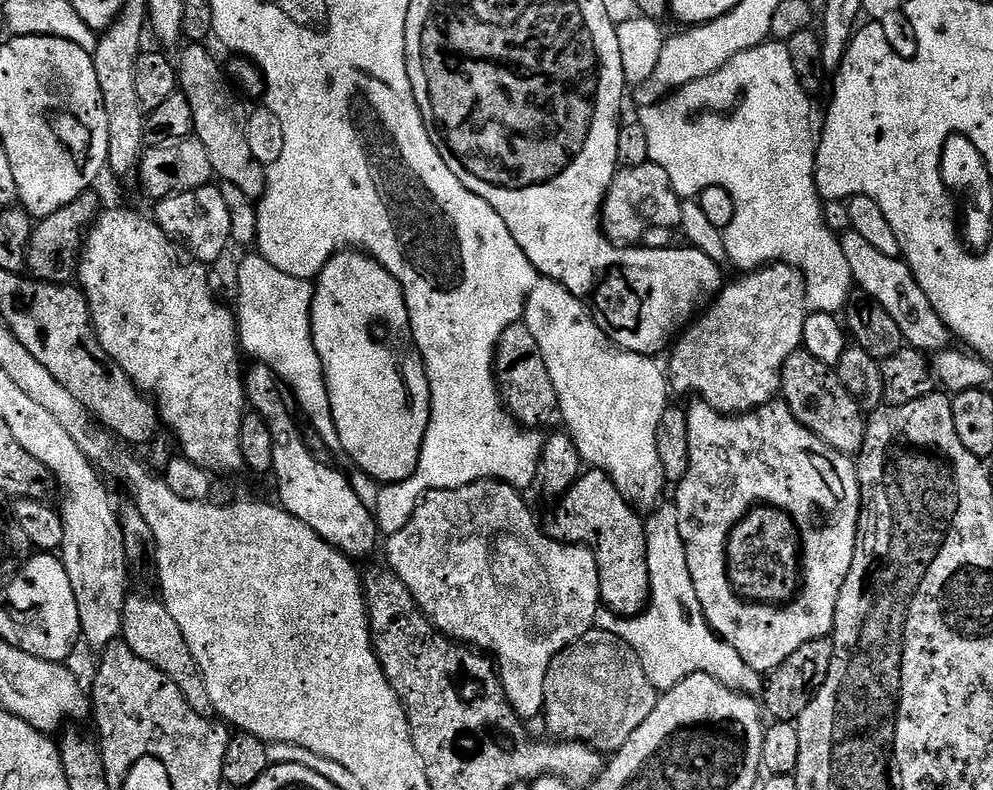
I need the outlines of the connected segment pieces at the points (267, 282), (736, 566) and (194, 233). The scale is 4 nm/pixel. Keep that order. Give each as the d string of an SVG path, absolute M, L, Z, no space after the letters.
M253 254L249 260L240 264L236 272L236 284L240 287L240 297L236 300L234 315L240 333L240 347L245 353L253 357L253 361L265 364L276 375L277 380L290 393L291 399L296 399L295 407L300 407L299 415L308 419L310 427L316 431L316 436L328 448L334 450L340 448L338 430L334 426L334 414L330 414L330 394L326 390L326 378L322 358L318 358L318 350L314 350L314 338L312 337L312 294L313 281L302 278L290 278L290 274L282 274L278 266L270 266L264 257Z
M757 506L753 508L751 512L747 512L746 515L736 523L736 528L733 532L728 535L728 581L732 589L736 591L737 596L742 600L747 600L749 604L775 604L777 606L783 606L789 603L789 601L797 595L802 583L802 557L800 555L800 541L796 530L796 522L791 520L780 508Z
M216 186L167 196L155 207L154 219L160 225L161 233L187 248L201 264L212 266L215 260L223 258L232 240L232 208Z

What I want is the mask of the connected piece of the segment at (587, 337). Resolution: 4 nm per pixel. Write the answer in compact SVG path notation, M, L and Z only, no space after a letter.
M537 279L524 304L522 322L534 334L542 358L550 370L550 382L554 382L554 394L558 394L559 419L568 437L578 446L581 461L589 469L605 472L624 499L637 510L652 510L661 503L666 481L662 462L658 462L658 426L662 414L670 407L670 381L665 369L660 368L651 356L628 352L620 348L596 324L595 315L584 301L579 300L566 286L557 280Z

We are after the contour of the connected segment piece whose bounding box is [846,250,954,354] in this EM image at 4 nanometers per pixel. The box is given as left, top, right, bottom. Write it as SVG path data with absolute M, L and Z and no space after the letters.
M871 250L863 251L846 251L846 262L850 262L853 285L859 291L861 288L864 291L861 293L867 299L882 306L882 310L886 310L886 314L890 314L890 318L894 318L898 330L902 330L905 341L911 347L917 348L919 352L925 354L945 351L951 345L948 343L953 343L954 337L948 331L946 322L942 322L942 318L938 318L938 310L934 310L934 306L930 306L930 298L926 298L922 286L918 286L908 263L900 256L878 254Z

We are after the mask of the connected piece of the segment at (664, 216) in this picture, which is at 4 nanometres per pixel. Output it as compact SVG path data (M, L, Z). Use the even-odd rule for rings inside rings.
M643 162L637 168L621 167L612 180L606 197L606 220L612 223L611 239L616 242L632 242L636 228L673 228L679 229L682 198L672 189L670 174L662 166Z

